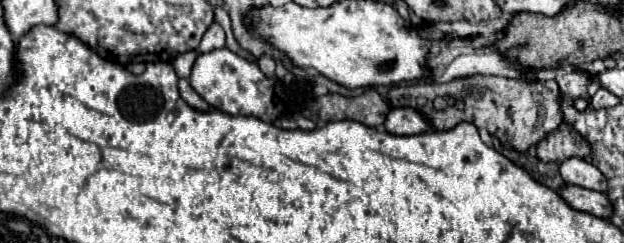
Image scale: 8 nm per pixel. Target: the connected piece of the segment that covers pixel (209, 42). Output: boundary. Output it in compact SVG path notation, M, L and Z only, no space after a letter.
M213 24L205 32L205 36L203 36L203 40L201 40L199 48L197 48L197 54L205 54L207 50L211 52L211 50L217 50L217 48L223 48L223 46L225 46L225 32L223 32L223 28L219 24Z

